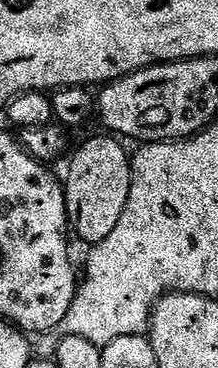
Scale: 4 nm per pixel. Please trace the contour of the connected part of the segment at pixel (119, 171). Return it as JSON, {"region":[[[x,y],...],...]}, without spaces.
{"region":[[[111,135],[102,136],[89,138],[79,150],[76,148],[70,154],[71,166],[65,176],[67,220],[74,236],[76,233],[87,247],[109,239],[113,227],[117,227],[121,219],[121,211],[125,211],[125,203],[129,203],[131,157],[123,150],[122,140]]]}

